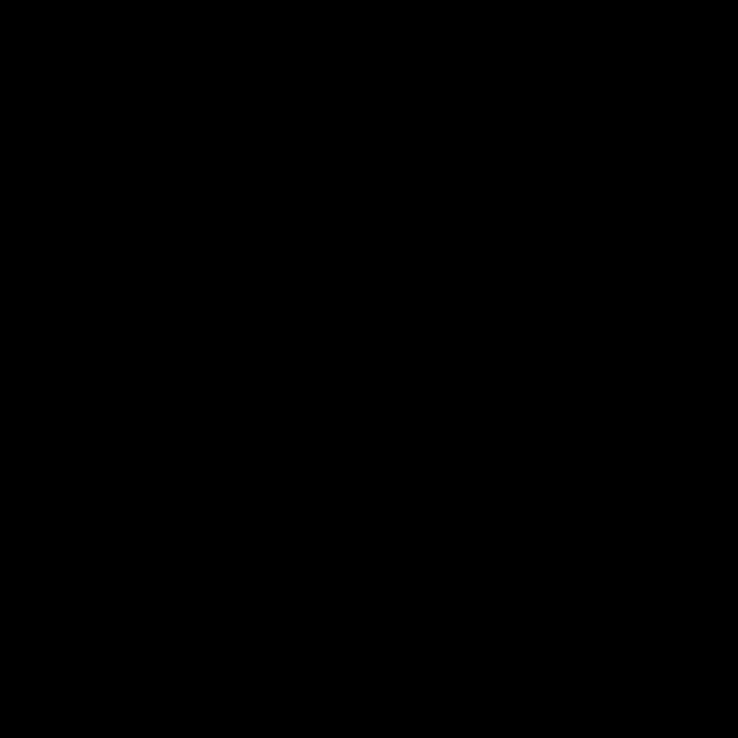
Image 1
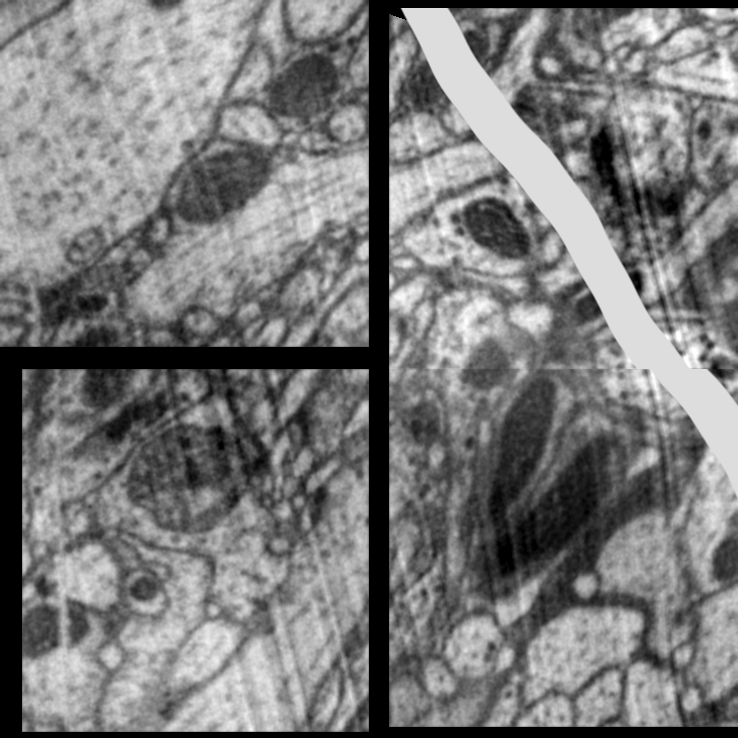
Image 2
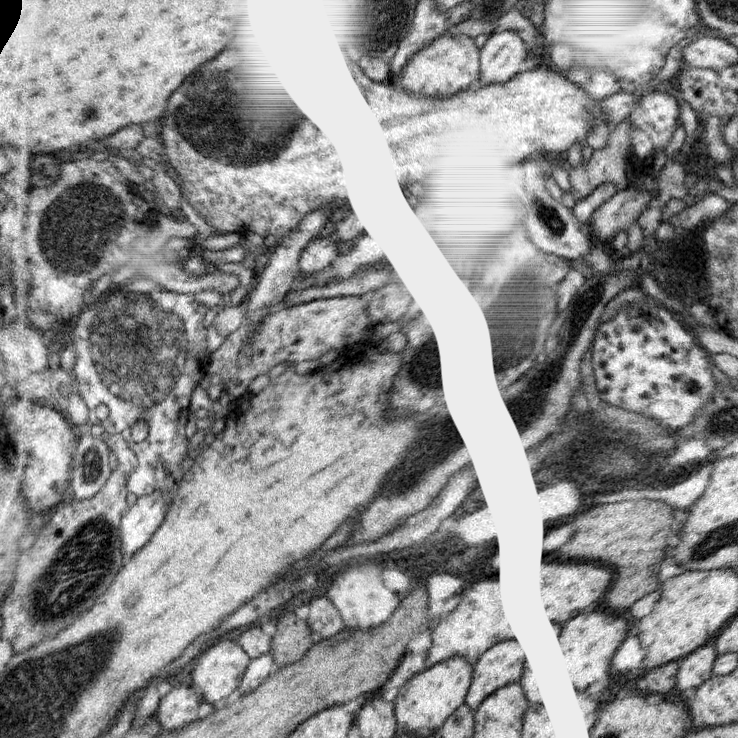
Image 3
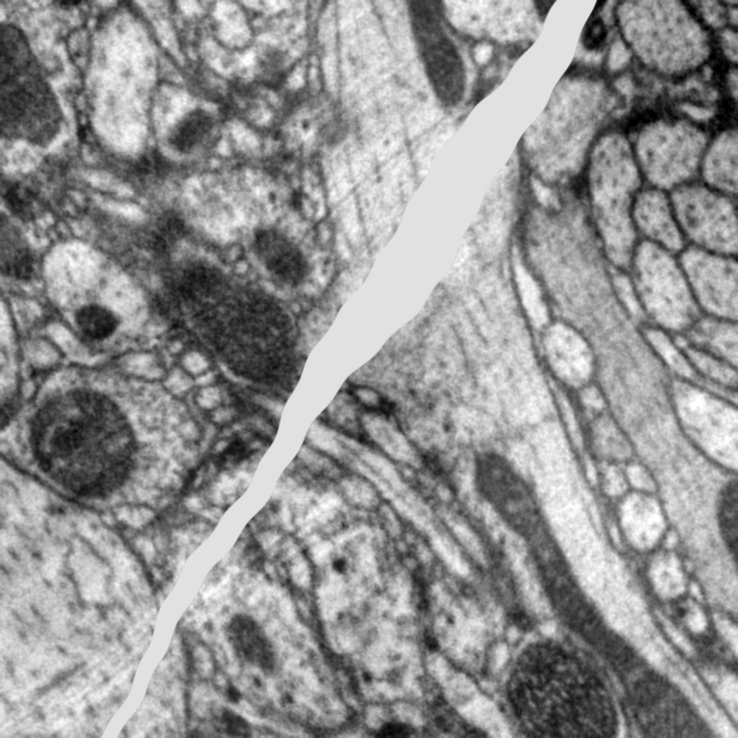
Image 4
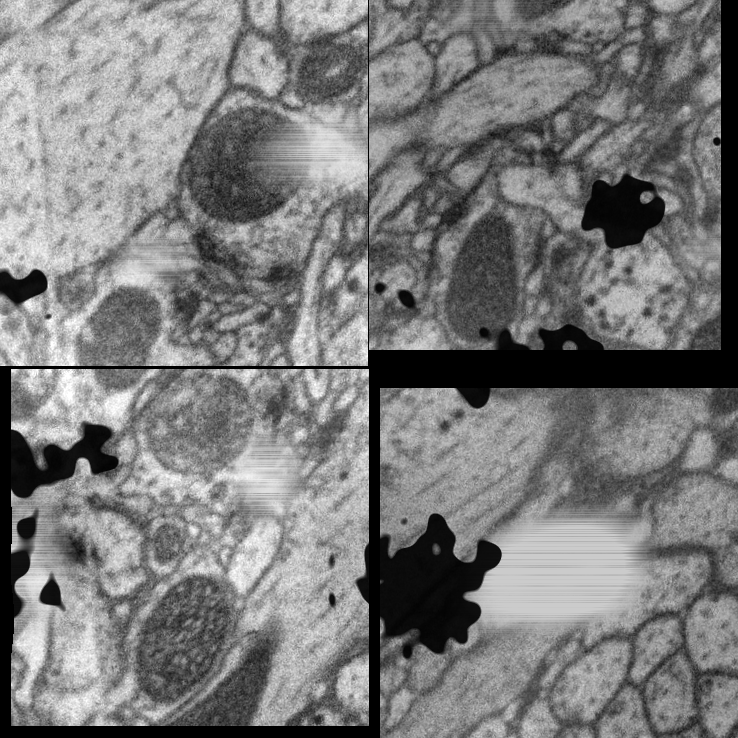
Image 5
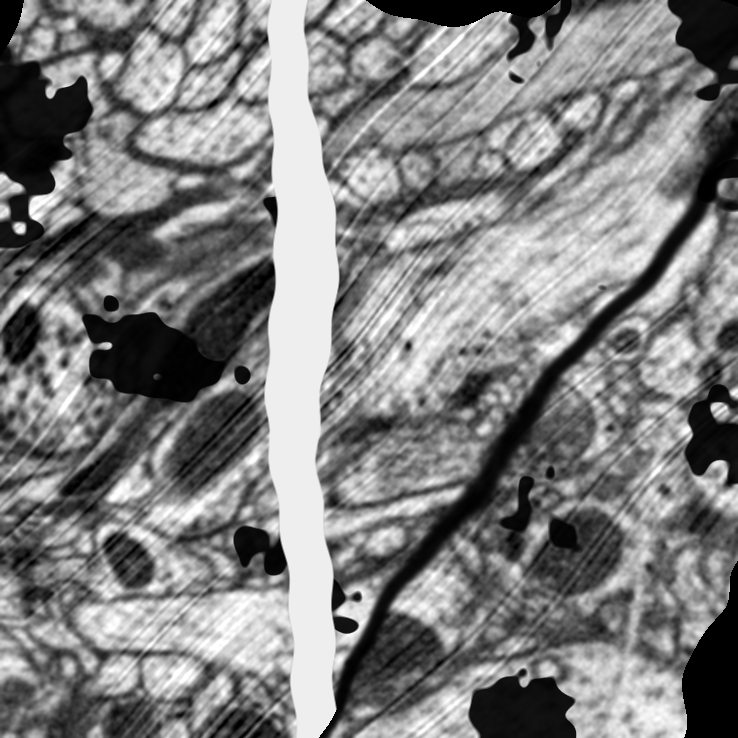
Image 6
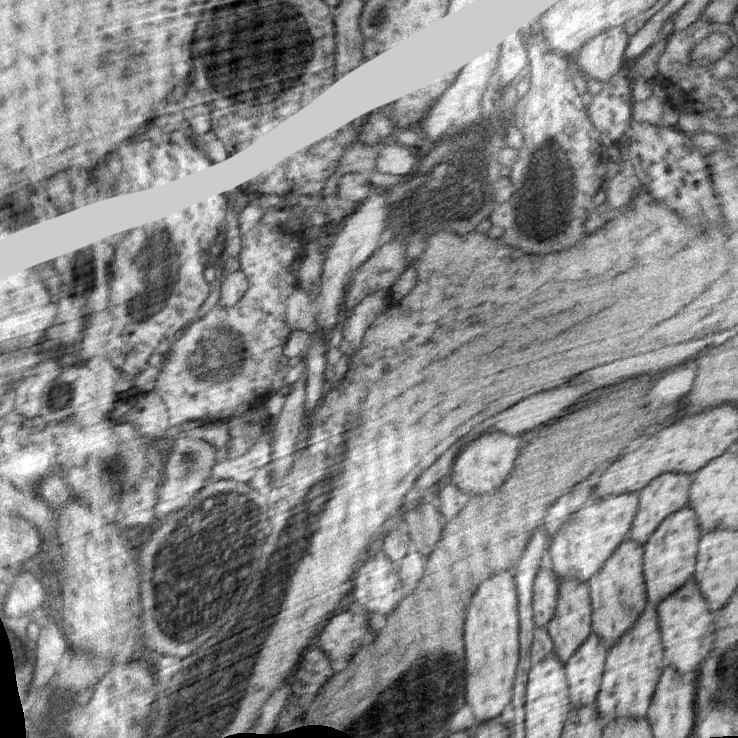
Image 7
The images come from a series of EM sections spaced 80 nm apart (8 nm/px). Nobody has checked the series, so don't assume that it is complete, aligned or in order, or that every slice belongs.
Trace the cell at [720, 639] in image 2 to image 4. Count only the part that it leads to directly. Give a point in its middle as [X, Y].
[664, 32]

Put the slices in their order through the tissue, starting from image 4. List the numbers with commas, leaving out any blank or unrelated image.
4, 7, 5, 3, 6, 2

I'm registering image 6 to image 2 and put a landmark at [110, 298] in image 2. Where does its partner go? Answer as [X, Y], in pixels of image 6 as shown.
[546, 610]

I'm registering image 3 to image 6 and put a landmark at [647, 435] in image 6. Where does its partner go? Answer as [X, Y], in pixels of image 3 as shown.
[37, 353]

